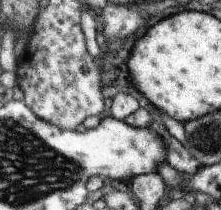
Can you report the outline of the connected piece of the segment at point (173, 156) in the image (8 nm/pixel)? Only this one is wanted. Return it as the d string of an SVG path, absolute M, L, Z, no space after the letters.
M152 120L148 127L164 140L164 159L169 166L188 175L197 174L201 170L203 165L196 158L192 158L186 148L171 136L162 124Z

